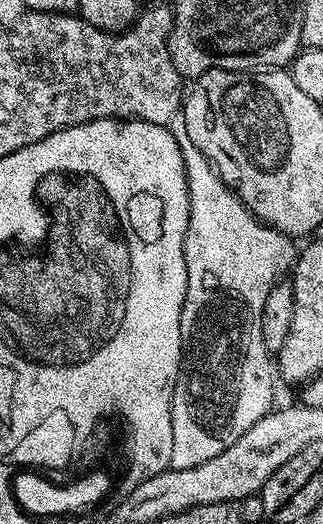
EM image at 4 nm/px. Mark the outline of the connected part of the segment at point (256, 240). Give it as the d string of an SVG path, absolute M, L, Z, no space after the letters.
M174 121L171 129L183 156L189 193L189 227L185 233L187 296L181 313L181 371L177 373L171 412L171 467L182 470L195 468L195 464L203 464L203 460L211 460L211 456L219 456L219 452L231 448L255 420L263 420L263 416L274 409L275 370L270 354L263 348L259 323L267 292L292 271L299 250L294 239L259 221L229 186L223 184L207 156L191 144L184 121Z

